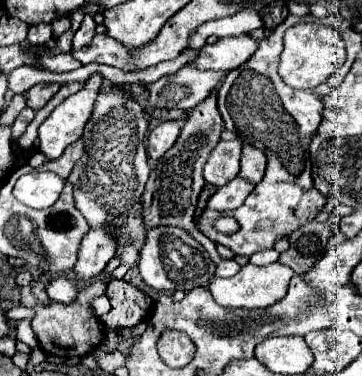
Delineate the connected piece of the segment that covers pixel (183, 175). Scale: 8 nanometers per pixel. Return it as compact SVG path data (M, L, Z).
M213 90L213 94L205 102L201 102L201 106L195 106L193 110L187 112L187 120L185 120L185 126L181 128L181 134L179 134L177 142L173 144L171 150L167 150L161 156L161 160L155 168L157 190L153 194L153 204L143 218L147 228L153 228L153 226L185 228L193 238L197 238L197 242L201 242L207 248L207 252L209 252L209 256L215 264L219 264L223 258L215 250L215 244L195 228L193 218L195 218L199 194L205 186L203 166L209 160L209 154L213 152L213 146L217 146L217 142L221 140L221 130L223 130L223 120L221 120L221 114L217 110L217 90Z

